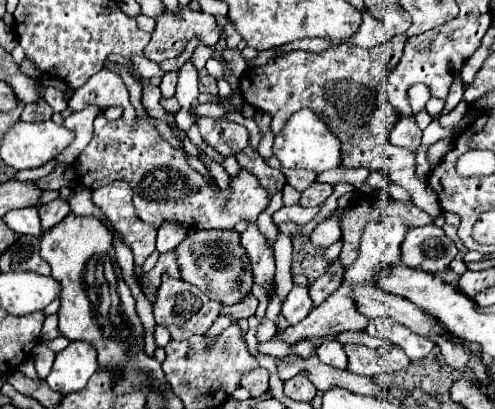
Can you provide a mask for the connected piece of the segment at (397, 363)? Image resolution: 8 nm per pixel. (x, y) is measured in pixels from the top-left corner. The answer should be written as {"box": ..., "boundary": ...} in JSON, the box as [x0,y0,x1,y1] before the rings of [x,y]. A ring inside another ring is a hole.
{"box":[344,345,410,377],"boundary":[[[344,345],[348,355],[348,371],[356,375],[376,377],[380,373],[402,371],[410,365],[410,359],[402,353],[400,347],[370,349],[366,345]]]}

